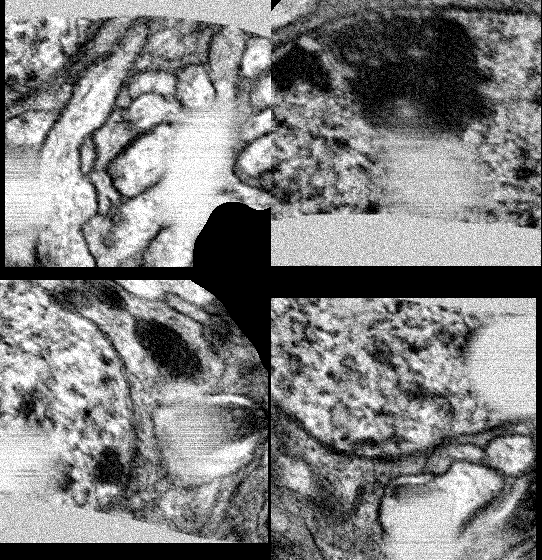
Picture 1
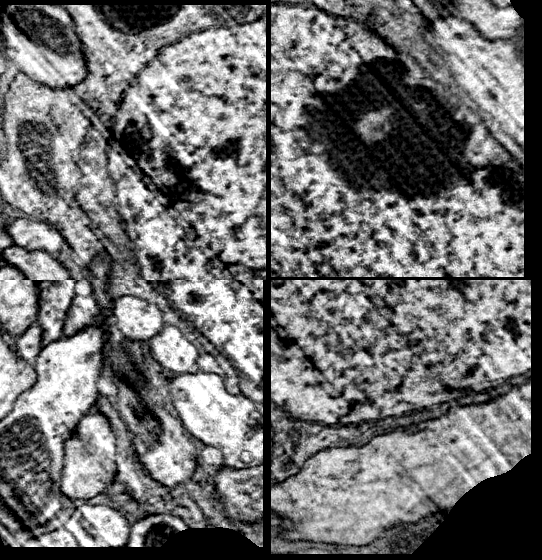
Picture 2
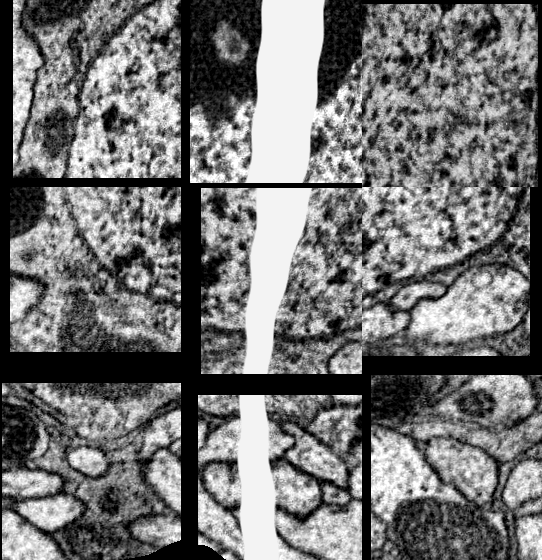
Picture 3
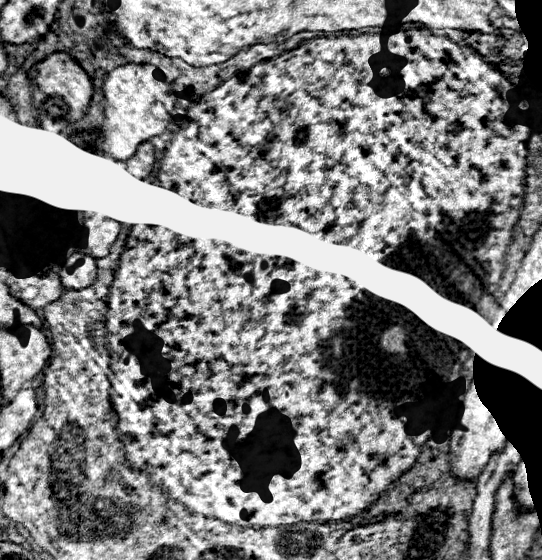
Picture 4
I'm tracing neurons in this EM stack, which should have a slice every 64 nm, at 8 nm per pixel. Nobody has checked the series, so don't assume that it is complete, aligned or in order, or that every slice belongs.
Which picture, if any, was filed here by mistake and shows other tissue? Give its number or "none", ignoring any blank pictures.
none

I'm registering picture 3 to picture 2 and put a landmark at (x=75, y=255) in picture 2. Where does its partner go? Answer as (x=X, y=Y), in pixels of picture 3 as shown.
(x=224, y=402)

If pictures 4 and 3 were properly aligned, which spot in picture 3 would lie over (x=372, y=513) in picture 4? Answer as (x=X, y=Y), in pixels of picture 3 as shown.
(x=83, y=60)

